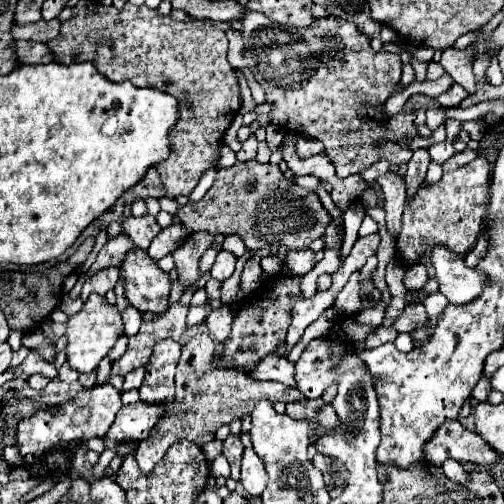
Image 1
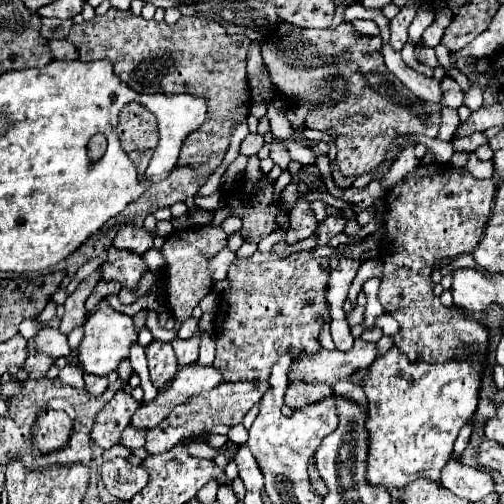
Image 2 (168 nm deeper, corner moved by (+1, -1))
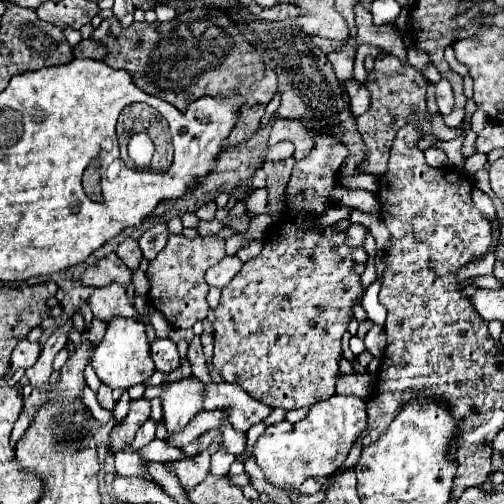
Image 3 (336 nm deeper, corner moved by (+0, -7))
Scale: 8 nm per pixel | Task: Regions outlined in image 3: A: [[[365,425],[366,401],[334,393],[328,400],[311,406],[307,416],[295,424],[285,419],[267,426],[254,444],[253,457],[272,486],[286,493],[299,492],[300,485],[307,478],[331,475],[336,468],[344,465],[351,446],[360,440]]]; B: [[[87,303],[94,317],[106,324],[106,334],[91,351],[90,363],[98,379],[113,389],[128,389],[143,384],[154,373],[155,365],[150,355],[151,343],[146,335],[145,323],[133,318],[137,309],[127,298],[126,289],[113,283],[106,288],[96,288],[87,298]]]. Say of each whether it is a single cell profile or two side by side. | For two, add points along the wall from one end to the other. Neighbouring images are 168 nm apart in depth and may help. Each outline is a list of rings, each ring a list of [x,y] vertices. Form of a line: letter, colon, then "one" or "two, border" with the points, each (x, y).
A: one
B: two, border (132, 318), (115, 315), (106, 324)

